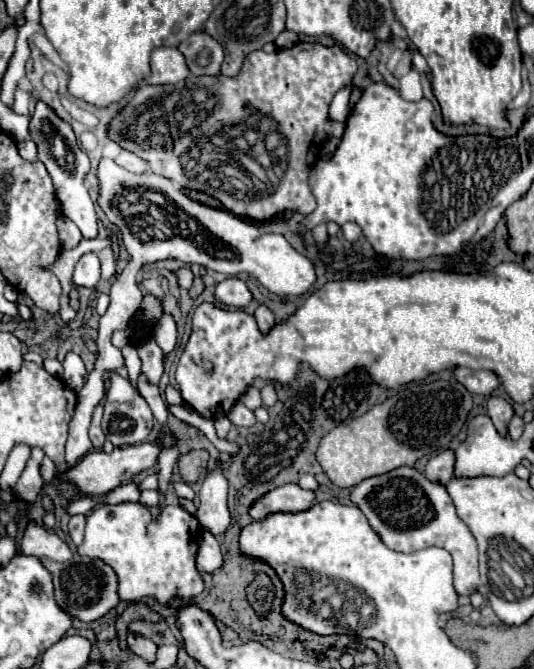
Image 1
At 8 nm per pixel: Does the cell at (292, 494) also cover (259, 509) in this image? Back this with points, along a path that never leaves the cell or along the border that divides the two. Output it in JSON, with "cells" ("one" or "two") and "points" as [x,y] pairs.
{"cells":"one","points":[[273,498]]}

